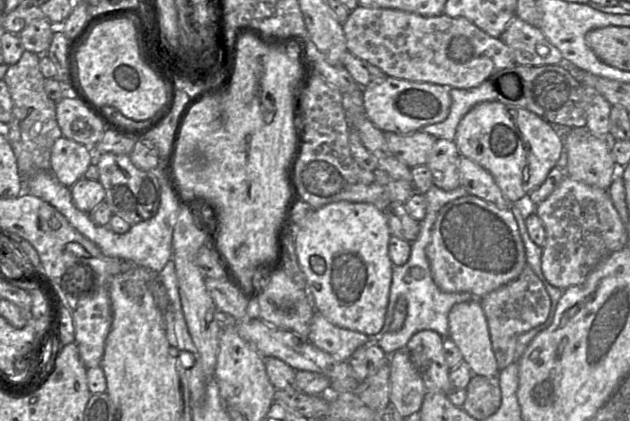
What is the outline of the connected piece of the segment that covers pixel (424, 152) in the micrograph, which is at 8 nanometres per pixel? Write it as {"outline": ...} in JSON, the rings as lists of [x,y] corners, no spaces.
{"outline":[[[422,131],[408,135],[384,134],[389,150],[409,168],[426,165],[436,142],[436,138]]]}

